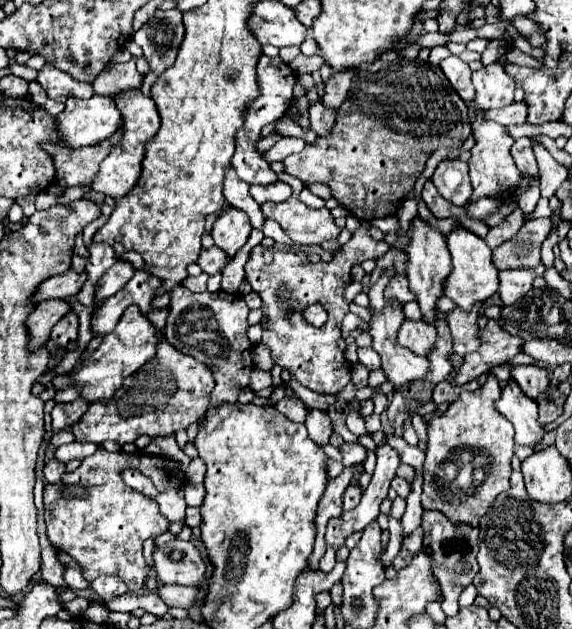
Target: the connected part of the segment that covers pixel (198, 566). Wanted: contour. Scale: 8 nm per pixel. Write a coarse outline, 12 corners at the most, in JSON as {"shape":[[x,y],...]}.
{"shape":[[190,541],[154,551],[160,583],[194,585],[206,561]]}

